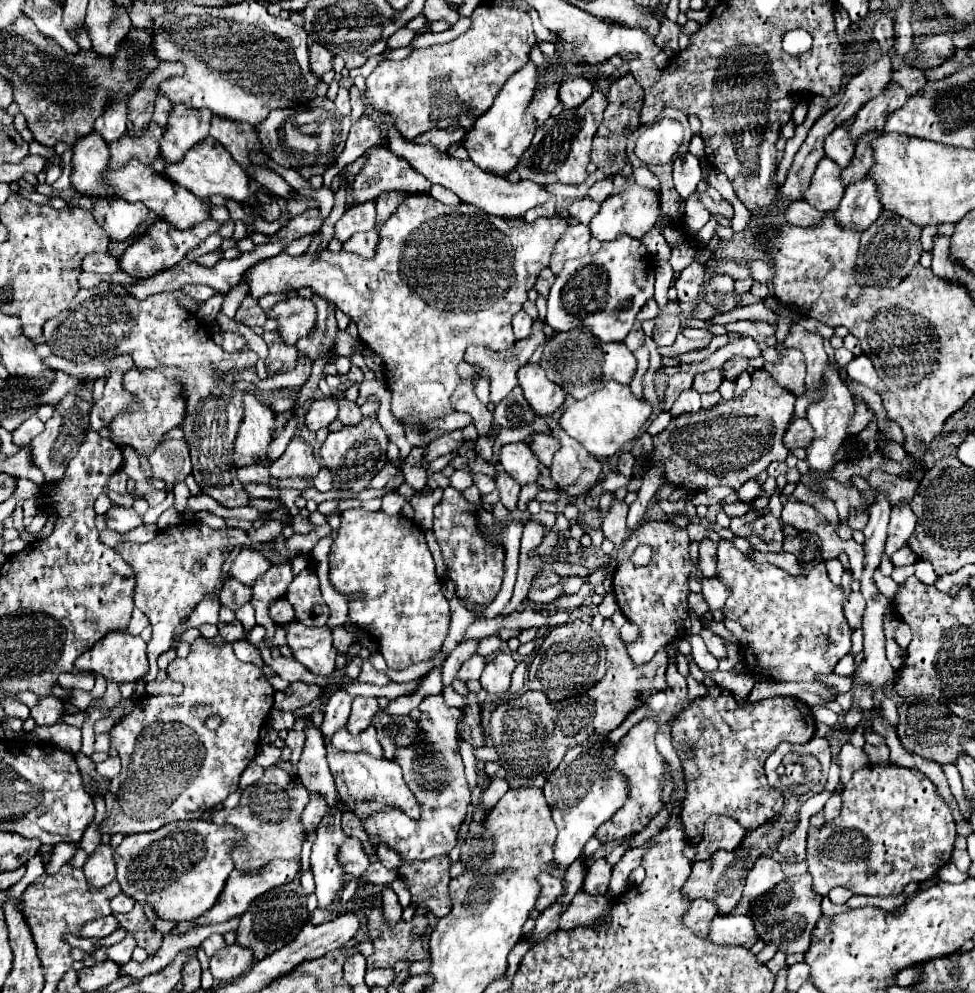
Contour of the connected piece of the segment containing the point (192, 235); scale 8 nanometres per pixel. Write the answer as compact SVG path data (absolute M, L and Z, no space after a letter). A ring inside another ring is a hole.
M159 219L157 223L153 223L153 225L149 227L149 231L147 231L143 237L139 237L139 239L123 253L123 257L119 259L121 271L125 271L125 273L129 273L129 275L133 275L133 277L143 277L143 279L145 279L145 277L151 277L151 275L155 275L155 273L159 273L159 271L163 271L163 269L167 269L167 267L171 267L171 265L183 261L185 251L189 251L189 247L195 247L197 243L201 243L207 235L211 235L211 233L217 231L219 227L221 227L221 225L211 219L209 223L201 223L201 227L195 227L193 231L177 231L175 227L169 227L169 223L165 223L163 219Z

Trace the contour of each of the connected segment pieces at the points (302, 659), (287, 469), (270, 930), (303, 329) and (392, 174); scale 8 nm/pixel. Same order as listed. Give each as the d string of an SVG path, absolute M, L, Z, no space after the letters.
M297 621L287 629L287 645L291 647L295 659L311 673L329 675L335 671L337 649L327 625L307 627Z
M293 439L289 443L287 451L269 465L269 473L275 479L299 477L299 479L313 481L315 475L319 473L319 467L321 467L321 463L313 457L313 447L299 439Z
M285 883L281 887L275 887L267 893L263 893L241 915L241 923L237 929L237 945L251 949L253 959L265 957L265 955L281 949L307 923L309 911L305 905L307 905L307 895L303 893L301 885L295 885L295 883Z
M289 297L277 303L267 317L275 317L279 321L279 333L289 345L295 345L301 337L311 335L317 325L315 303L303 297Z
M369 147L365 153L365 163L351 183L353 205L375 199L383 191L411 191L429 193L431 183L417 171L411 169L407 161L397 161L393 153L383 147Z

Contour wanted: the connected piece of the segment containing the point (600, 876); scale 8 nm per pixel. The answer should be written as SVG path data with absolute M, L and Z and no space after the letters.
M599 857L595 859L591 865L589 865L589 871L585 875L585 883L583 883L583 891L589 891L589 893L607 893L607 887L609 887L609 877L611 877L611 869L613 865L605 859L605 857Z

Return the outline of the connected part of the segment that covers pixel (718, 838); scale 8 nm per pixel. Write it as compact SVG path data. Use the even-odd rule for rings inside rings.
M711 817L705 823L705 837L699 843L699 851L695 855L695 861L699 859L709 859L715 849L735 849L737 843L745 837L745 829L729 817Z

